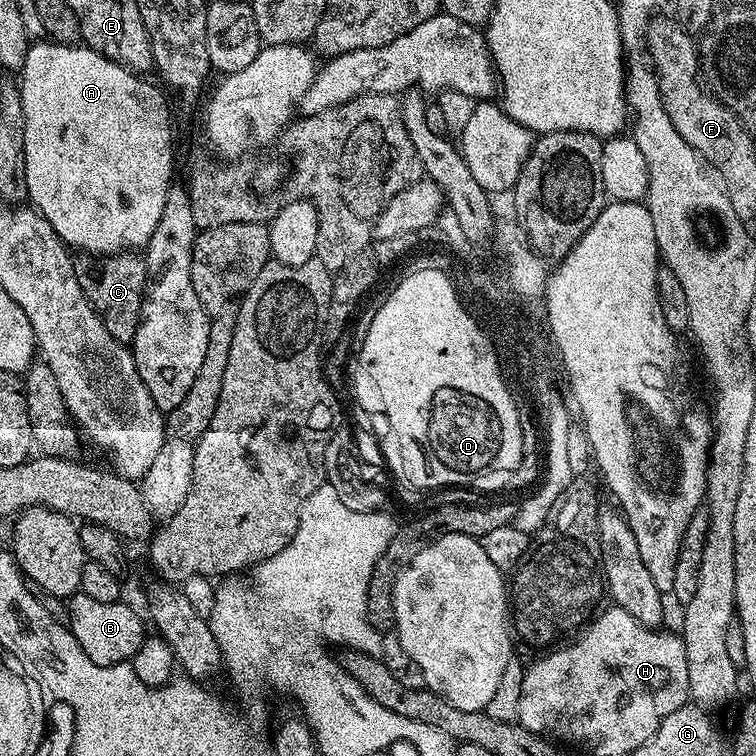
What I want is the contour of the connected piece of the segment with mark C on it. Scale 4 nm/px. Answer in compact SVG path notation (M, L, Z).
M125 250L101 259L99 264L100 272L77 271L76 281L84 296L102 318L106 330L110 330L110 338L114 338L119 344L131 345L140 321L144 287L148 285L147 259L139 251Z

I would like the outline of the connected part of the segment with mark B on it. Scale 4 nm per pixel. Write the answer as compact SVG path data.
M82 591L67 597L66 626L74 634L76 647L81 648L90 658L90 662L98 666L114 666L131 661L134 653L140 649L142 642L146 639L145 621L142 616L140 621L139 614L130 605L124 603L97 602Z

